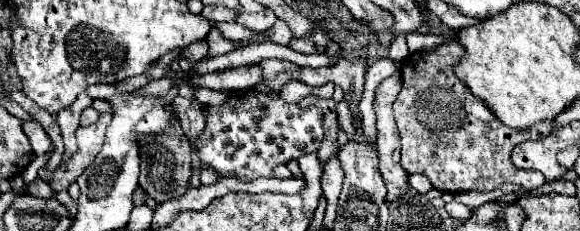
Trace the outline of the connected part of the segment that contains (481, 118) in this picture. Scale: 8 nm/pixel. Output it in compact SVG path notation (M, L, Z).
M453 38L433 50L409 54L401 66L403 88L393 104L395 122L401 136L401 166L409 174L425 174L433 188L441 192L491 192L501 184L517 184L533 190L545 184L541 172L519 170L511 162L511 150L523 140L545 138L555 120L543 120L531 128L517 130L502 124L499 118L469 92L469 88L451 72L453 54L463 52Z

